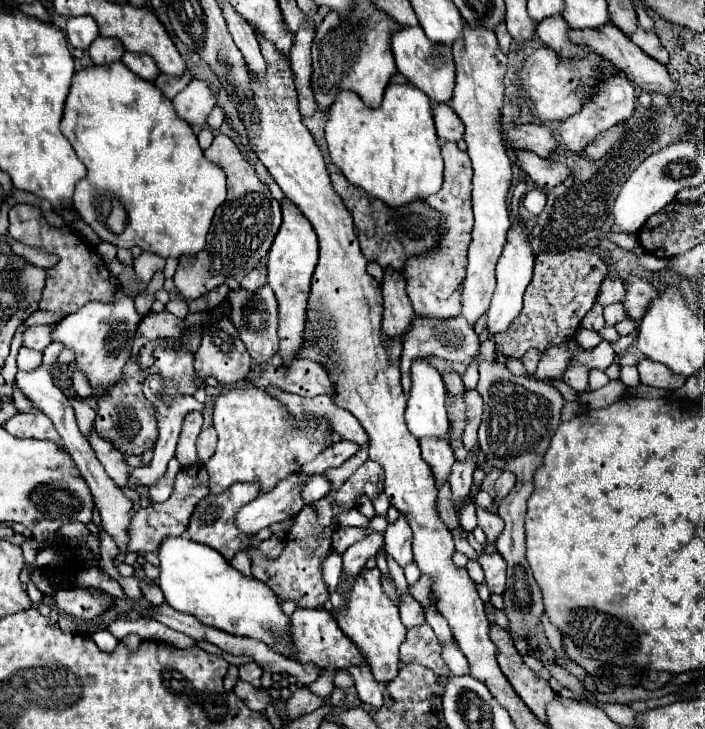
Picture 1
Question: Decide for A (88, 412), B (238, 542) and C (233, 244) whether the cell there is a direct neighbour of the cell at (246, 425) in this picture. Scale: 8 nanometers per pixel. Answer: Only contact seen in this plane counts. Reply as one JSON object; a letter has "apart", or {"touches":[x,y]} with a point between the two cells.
{"A":"apart","B":{"touches":[238,482]},"C":"apart"}

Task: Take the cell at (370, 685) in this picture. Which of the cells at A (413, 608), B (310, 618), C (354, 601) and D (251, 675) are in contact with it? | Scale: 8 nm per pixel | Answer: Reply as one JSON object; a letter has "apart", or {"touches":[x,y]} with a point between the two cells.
{"A":"apart","B":{"touches":[353,664]},"C":{"touches":[372,674]},"D":"apart"}

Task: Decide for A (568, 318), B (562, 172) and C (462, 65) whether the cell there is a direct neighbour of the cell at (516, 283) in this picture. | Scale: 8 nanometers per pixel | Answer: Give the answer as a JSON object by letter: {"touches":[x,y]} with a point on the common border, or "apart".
{"A":{"touches":[522,301]},"B":"apart","C":{"touches":[496,264]}}

